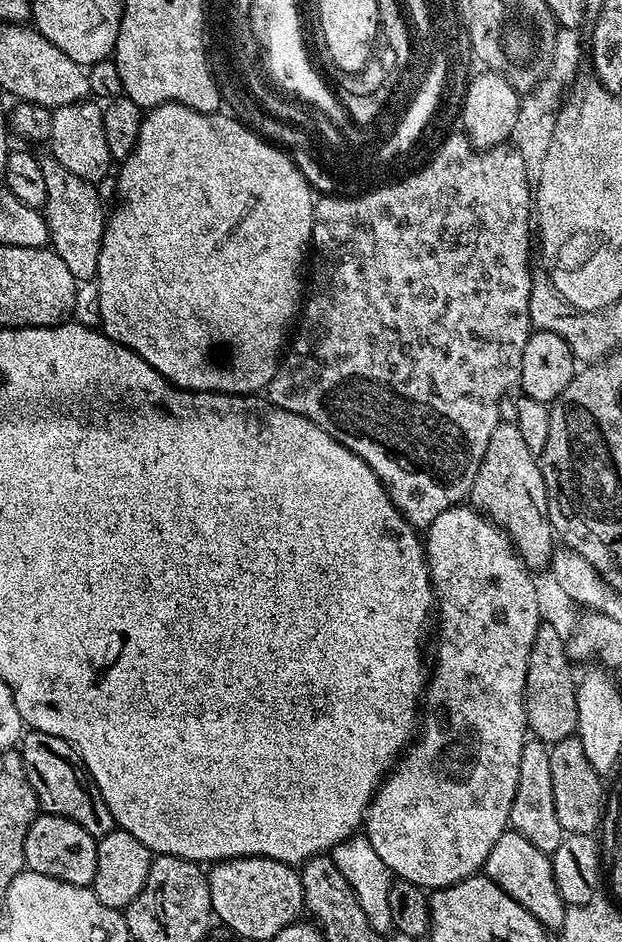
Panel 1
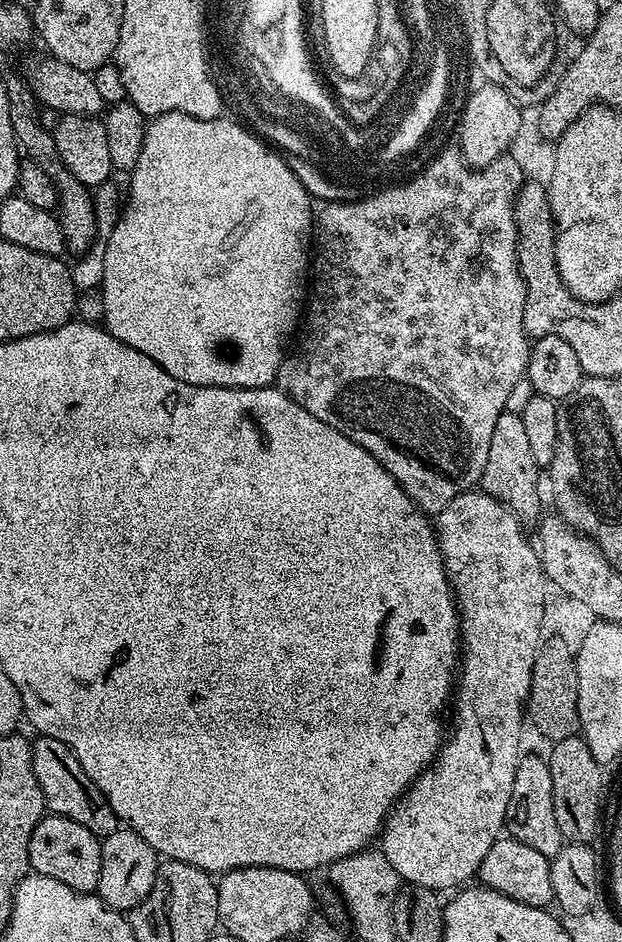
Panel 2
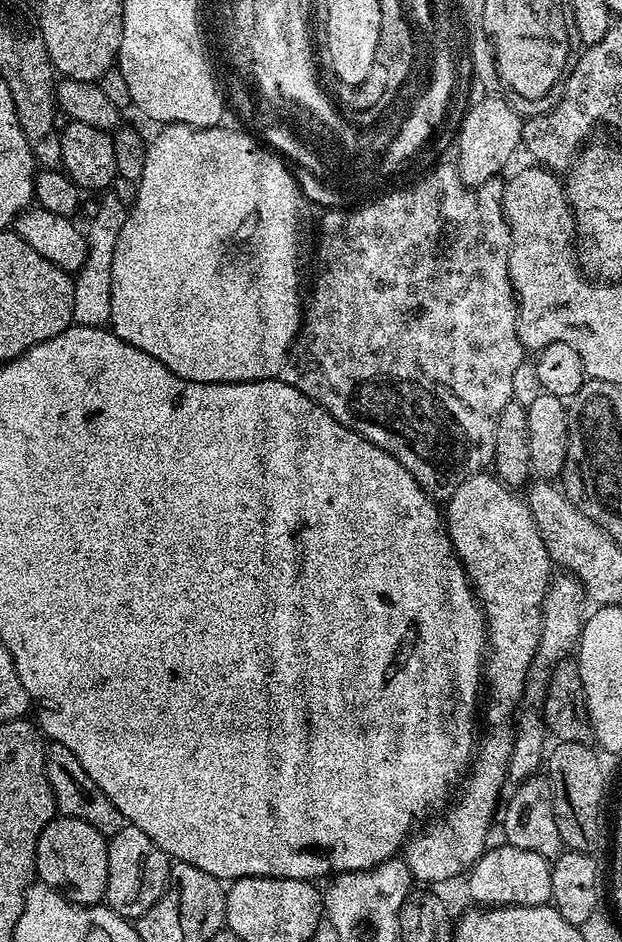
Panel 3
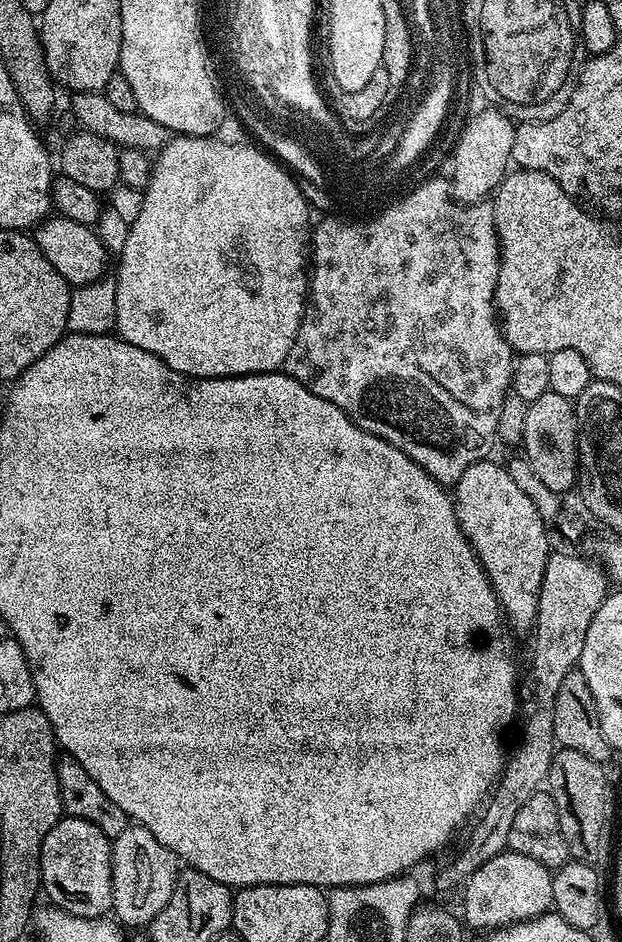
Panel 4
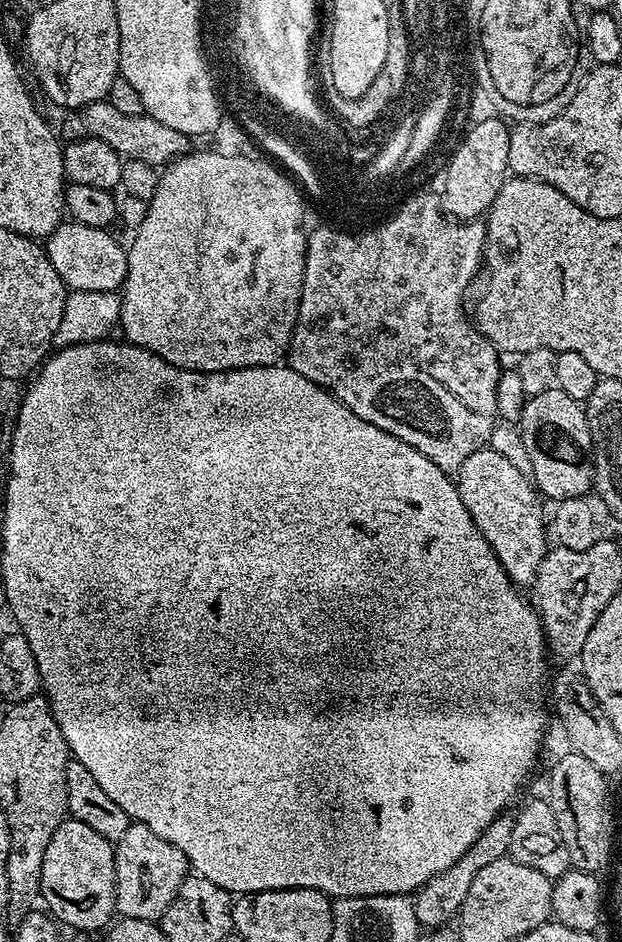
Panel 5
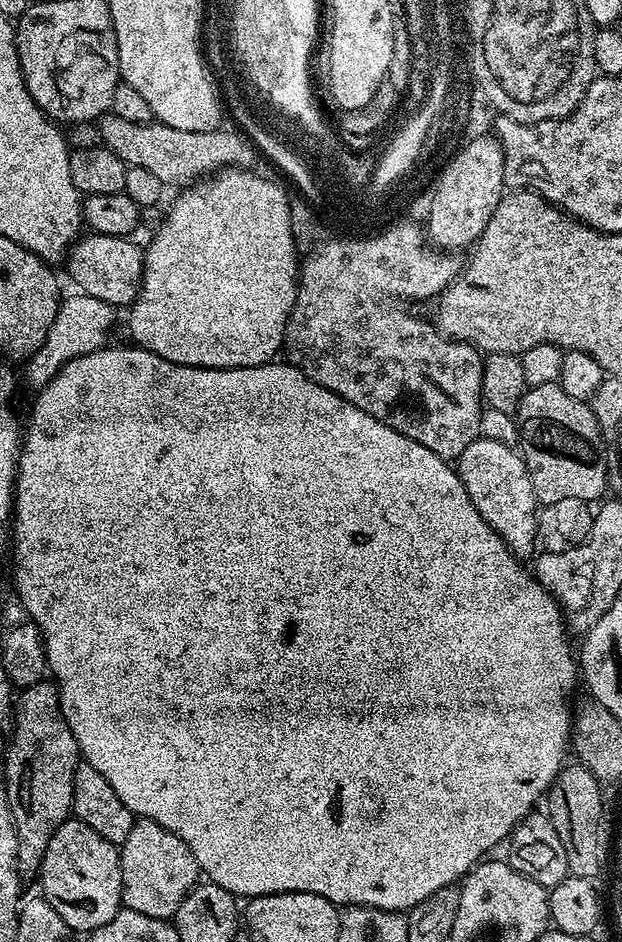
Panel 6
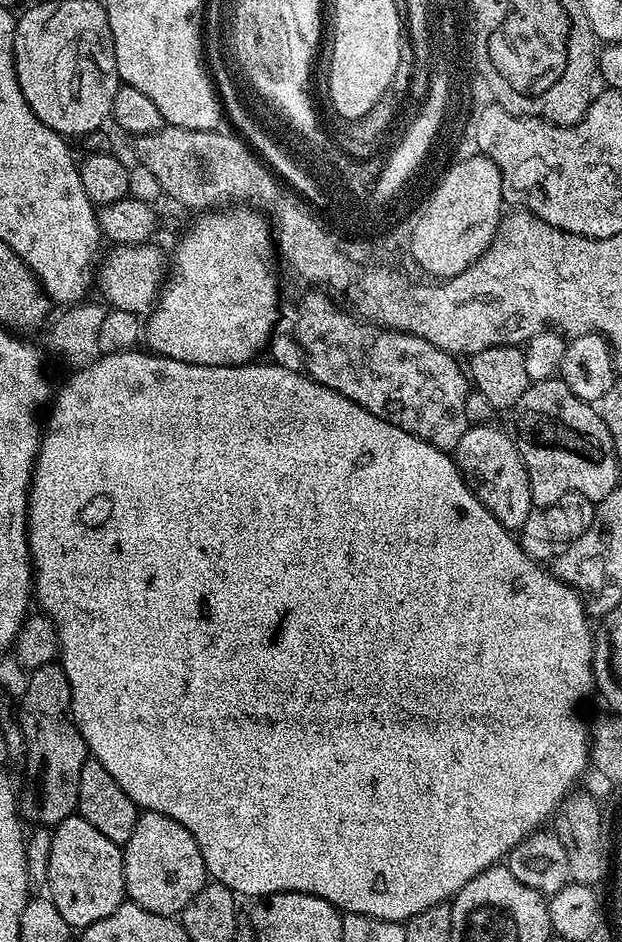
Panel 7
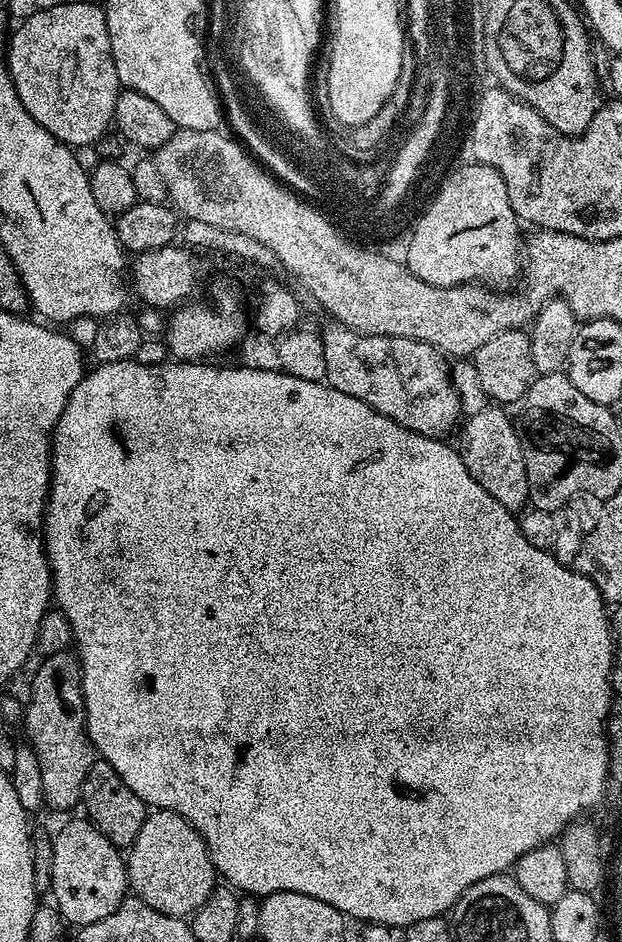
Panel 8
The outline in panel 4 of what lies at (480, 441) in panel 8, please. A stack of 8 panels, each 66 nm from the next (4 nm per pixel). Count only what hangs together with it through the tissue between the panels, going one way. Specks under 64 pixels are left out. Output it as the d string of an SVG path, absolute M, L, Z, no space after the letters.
M489 458L474 462L458 478L454 486L456 517L496 591L507 623L524 632L535 625L542 574L546 574L550 555L548 536L544 533L546 520L538 514L538 506L519 488L518 482L510 478L507 467L494 461Z

